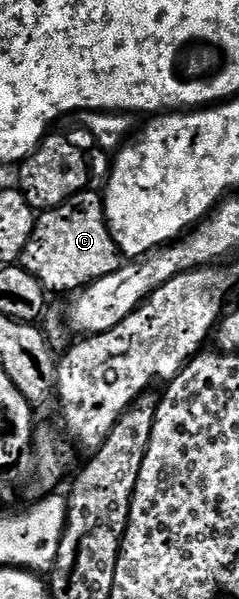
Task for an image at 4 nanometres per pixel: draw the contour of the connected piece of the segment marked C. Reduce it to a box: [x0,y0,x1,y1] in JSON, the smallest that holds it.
[18,192,125,294]

